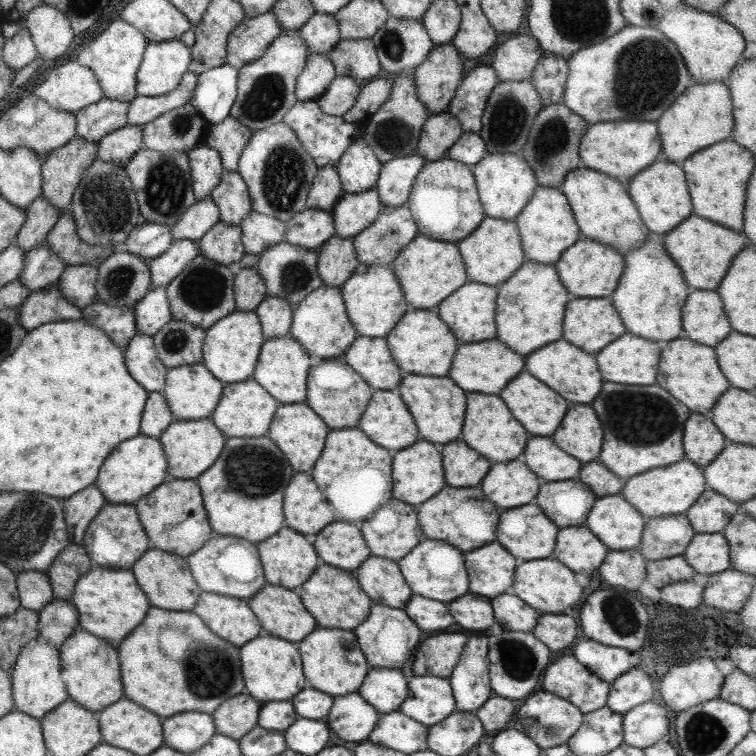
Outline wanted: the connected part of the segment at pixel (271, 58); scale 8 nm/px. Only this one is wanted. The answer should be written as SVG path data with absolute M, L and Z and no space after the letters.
M298 29L282 30L271 42L263 56L238 69L236 94L228 117L237 120L251 131L263 130L281 123L282 118L296 104L294 86L308 57L307 46L299 37Z

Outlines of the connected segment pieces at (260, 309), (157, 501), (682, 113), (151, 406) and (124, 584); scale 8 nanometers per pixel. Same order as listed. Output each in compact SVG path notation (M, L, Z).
M266 296L256 307L263 338L272 339L289 333L293 307L285 299Z
M169 477L155 490L135 502L133 505L136 508L139 523L149 539L151 548L184 558L199 550L203 543L213 535L201 498L200 489L195 480Z
M725 81L691 84L657 120L661 150L667 161L678 166L694 152L729 139L733 128L732 102Z
M148 392L141 414L139 434L158 439L173 420L175 418L163 395L158 392Z
M94 566L77 579L69 601L77 611L79 629L111 644L121 642L143 620L150 607L130 569L101 566Z

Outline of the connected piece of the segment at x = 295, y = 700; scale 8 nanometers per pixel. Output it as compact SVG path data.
M307 686L289 701L297 717L324 721L333 704L333 697Z

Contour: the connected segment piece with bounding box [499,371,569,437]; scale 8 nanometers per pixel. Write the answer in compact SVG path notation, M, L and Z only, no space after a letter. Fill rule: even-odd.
M519 372L515 378L512 378L501 392L499 392L501 400L505 406L509 408L509 412L513 418L531 434L535 436L549 437L555 428L559 426L569 402L564 397L555 394L553 390L549 390L545 384L541 384L539 380L535 380L531 374L527 372Z

